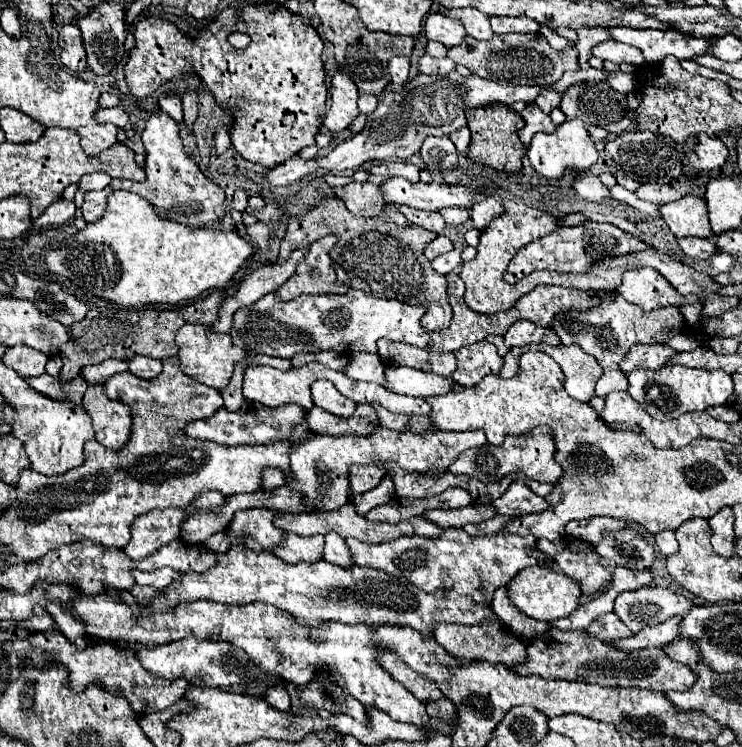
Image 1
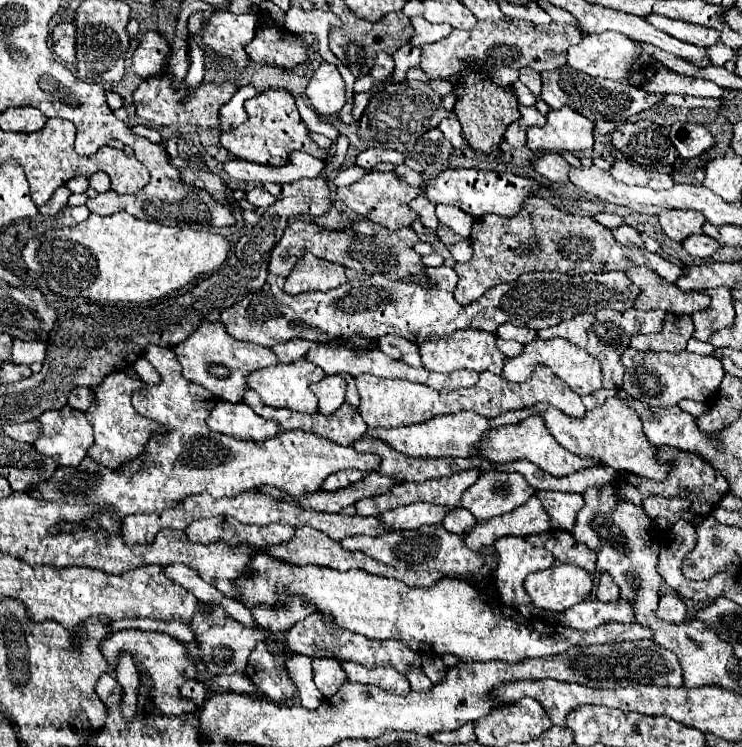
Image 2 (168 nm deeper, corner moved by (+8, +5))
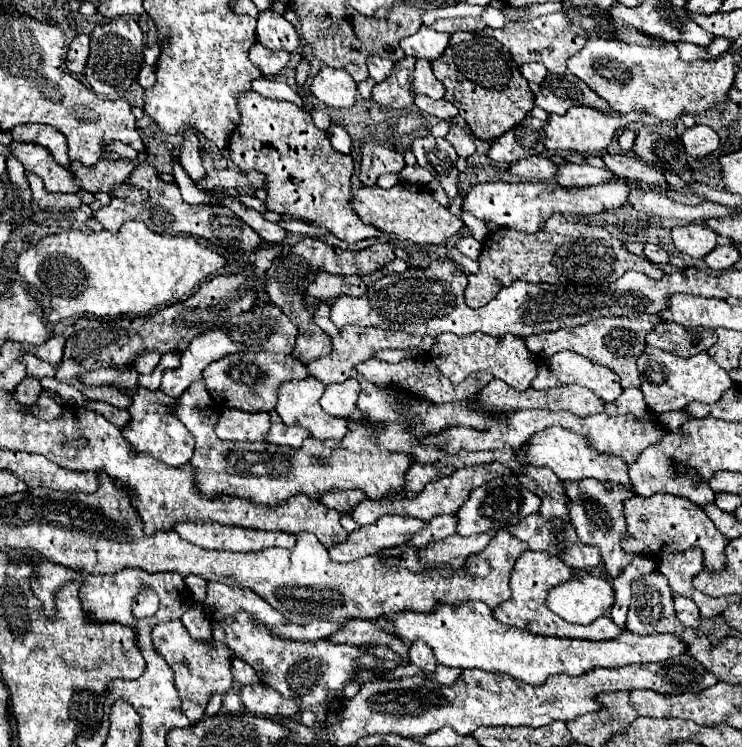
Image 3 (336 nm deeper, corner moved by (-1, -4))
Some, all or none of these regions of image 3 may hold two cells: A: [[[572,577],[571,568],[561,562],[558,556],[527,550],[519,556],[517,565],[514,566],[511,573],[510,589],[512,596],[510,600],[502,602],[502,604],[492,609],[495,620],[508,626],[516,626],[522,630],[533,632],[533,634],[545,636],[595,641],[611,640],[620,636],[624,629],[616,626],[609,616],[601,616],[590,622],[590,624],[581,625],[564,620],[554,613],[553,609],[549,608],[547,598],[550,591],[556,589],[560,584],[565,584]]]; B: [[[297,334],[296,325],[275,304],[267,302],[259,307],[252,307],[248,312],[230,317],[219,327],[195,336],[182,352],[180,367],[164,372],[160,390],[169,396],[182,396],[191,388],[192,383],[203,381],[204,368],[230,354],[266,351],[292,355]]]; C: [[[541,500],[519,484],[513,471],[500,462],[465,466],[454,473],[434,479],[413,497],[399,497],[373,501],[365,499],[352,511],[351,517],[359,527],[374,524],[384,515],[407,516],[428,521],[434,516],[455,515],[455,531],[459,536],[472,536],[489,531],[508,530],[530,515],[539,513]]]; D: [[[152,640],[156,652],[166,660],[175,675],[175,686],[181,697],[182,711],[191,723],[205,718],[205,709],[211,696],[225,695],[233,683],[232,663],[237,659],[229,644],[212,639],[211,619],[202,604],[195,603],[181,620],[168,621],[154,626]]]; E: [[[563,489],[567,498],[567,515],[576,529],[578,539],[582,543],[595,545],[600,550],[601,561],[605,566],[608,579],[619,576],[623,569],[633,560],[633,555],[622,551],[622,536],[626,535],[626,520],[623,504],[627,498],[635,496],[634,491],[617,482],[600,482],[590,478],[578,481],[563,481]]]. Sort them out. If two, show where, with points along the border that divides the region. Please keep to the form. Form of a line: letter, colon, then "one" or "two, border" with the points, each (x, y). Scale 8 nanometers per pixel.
A: one
B: one
C: two, border (513, 474), (498, 475), (476, 487), (455, 514)
D: two, border (181, 620), (185, 629), (195, 638), (211, 639)
E: one

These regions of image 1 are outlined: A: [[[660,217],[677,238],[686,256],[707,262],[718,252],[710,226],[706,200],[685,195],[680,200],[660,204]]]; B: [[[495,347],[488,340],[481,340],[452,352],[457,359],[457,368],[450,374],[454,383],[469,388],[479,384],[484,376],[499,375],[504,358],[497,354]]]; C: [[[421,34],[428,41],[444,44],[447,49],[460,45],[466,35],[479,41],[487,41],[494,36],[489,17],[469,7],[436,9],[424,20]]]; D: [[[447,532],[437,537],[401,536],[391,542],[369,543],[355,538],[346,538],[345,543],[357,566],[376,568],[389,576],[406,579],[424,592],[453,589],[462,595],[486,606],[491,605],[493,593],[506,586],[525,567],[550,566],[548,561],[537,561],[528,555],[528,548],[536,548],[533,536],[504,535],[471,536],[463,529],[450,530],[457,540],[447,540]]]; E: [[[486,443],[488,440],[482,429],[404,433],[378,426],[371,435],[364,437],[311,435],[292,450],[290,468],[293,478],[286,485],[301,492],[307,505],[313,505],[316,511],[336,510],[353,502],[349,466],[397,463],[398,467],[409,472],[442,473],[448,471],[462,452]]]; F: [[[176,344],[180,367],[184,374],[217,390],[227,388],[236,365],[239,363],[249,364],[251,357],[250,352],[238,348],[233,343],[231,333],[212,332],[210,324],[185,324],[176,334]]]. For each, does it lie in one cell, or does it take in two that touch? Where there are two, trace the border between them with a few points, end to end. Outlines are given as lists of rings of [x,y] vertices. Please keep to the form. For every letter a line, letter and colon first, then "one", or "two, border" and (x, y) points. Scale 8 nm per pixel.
A: two, border (678, 238), (686, 236), (712, 238)
B: one
C: two, border (442, 10), (441, 12), (444, 15), (460, 22), (466, 34)
D: one
E: one
F: one

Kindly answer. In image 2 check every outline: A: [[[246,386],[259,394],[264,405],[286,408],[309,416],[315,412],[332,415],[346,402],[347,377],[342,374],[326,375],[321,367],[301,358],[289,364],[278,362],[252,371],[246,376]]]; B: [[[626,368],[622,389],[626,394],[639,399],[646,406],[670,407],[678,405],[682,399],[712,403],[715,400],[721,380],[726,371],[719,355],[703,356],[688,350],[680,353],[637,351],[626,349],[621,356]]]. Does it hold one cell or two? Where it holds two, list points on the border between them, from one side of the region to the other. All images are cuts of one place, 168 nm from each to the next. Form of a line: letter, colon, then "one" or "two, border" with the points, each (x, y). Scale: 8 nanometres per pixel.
A: two, border (326, 375), (309, 387), (316, 397), (318, 411)
B: one

